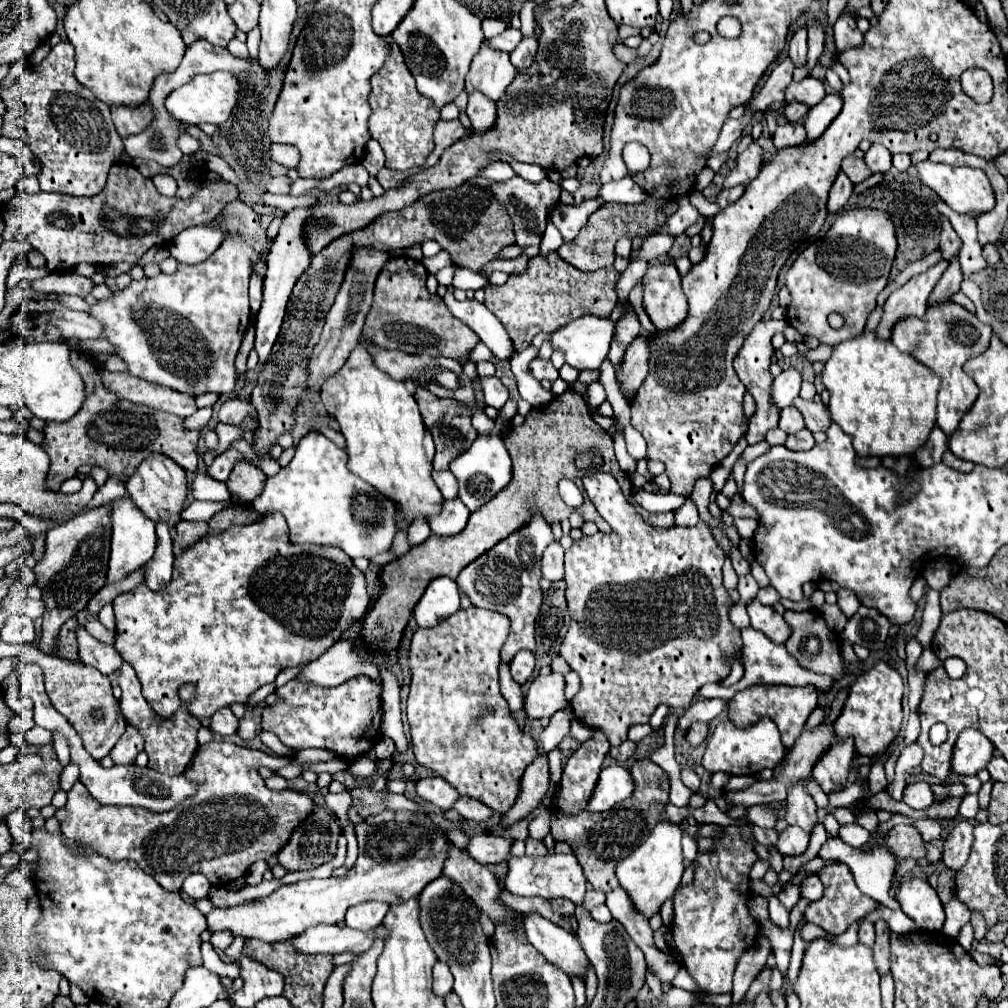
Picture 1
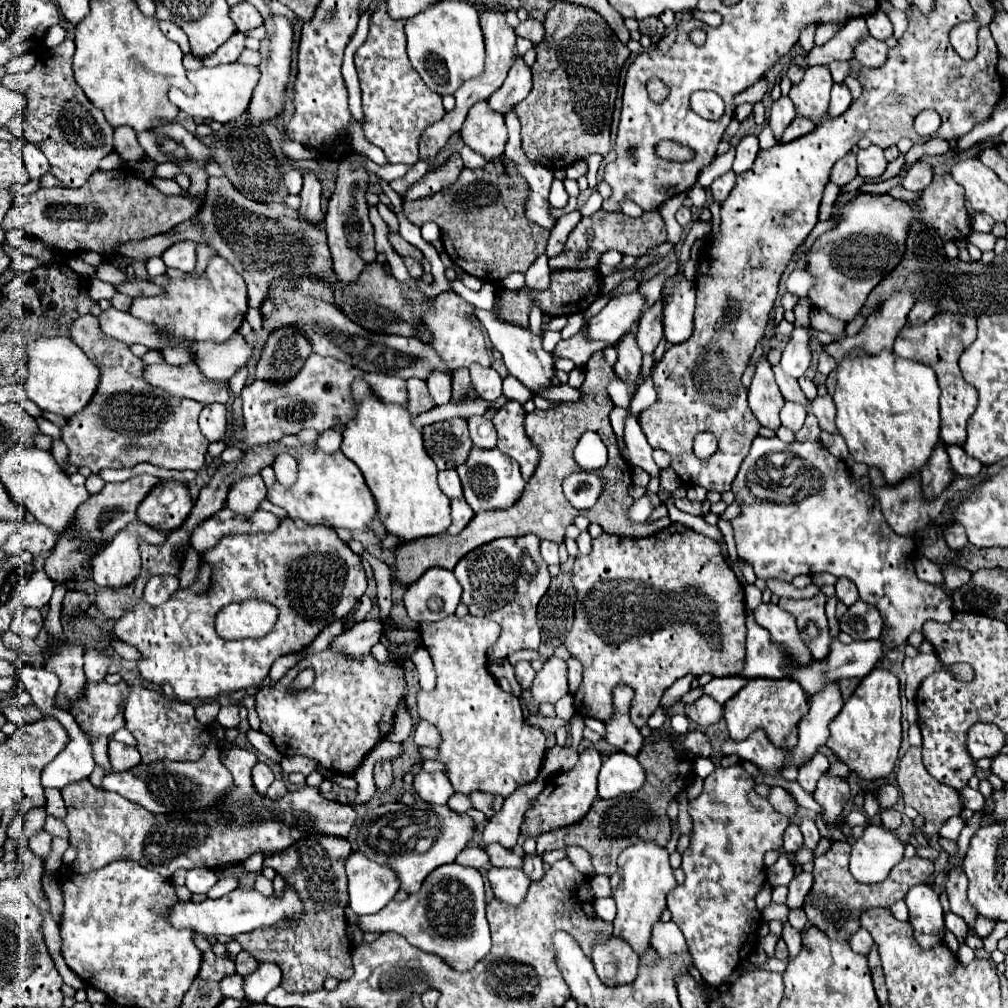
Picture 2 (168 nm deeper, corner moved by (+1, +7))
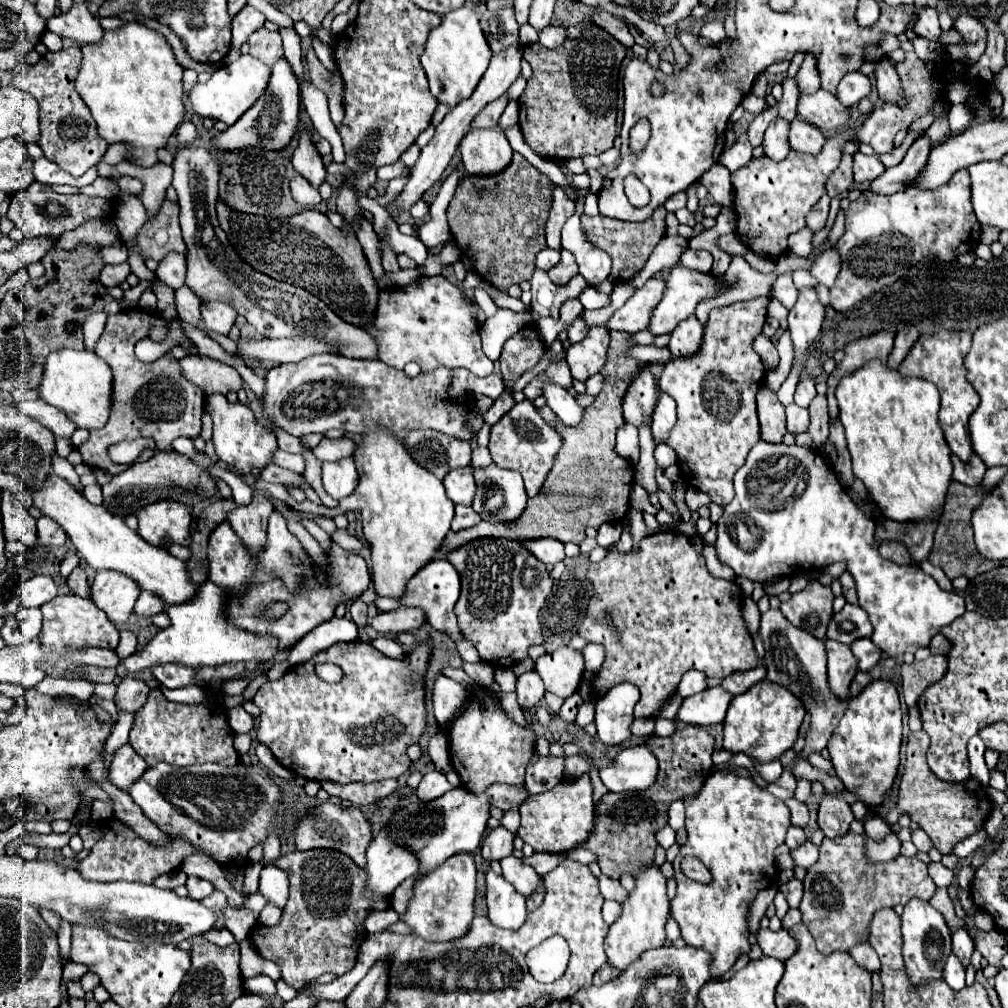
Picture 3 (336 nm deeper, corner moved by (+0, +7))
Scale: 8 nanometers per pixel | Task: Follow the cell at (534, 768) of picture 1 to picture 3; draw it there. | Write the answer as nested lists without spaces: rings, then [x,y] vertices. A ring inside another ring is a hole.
[[[502,824],[490,830],[482,842],[482,856],[486,860],[500,860],[510,856],[514,850],[514,834],[508,832]]]

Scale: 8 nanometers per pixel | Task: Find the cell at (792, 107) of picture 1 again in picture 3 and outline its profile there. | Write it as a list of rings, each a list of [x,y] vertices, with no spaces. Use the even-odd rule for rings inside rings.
[[[778,116],[770,122],[766,134],[764,134],[764,154],[772,160],[784,160],[790,152],[788,144],[788,120],[780,120]]]

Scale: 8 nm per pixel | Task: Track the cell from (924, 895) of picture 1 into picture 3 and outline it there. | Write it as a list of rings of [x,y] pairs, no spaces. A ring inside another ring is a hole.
[[[912,898],[904,906],[902,914],[902,938],[904,938],[904,962],[912,984],[922,984],[926,980],[942,978],[942,966],[948,958],[950,948],[950,928],[944,916],[928,902],[920,898]]]

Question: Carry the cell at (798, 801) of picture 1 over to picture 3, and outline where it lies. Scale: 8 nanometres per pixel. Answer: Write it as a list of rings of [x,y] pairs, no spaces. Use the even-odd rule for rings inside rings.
[[[806,840],[800,848],[792,850],[790,852],[796,866],[802,866],[802,868],[810,868],[816,860],[818,860],[818,846],[812,842],[812,840]]]

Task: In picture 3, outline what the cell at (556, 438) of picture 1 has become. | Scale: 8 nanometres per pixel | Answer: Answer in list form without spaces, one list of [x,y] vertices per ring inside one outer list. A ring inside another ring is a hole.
[[[610,332],[610,348],[605,365],[600,370],[604,376],[604,388],[596,396],[596,400],[584,410],[584,420],[576,426],[560,424],[560,418],[548,408],[540,408],[540,416],[552,424],[552,428],[562,436],[564,444],[556,454],[556,460],[546,476],[546,482],[538,496],[528,498],[528,506],[520,518],[506,522],[506,524],[490,524],[482,520],[480,524],[460,530],[448,532],[444,544],[436,552],[436,558],[446,558],[456,548],[478,540],[478,538],[514,538],[514,540],[536,540],[540,536],[552,536],[560,542],[576,542],[580,544],[584,538],[584,528],[594,526],[598,528],[604,522],[620,522],[628,510],[628,492],[634,480],[634,466],[630,460],[618,456],[614,452],[616,444],[616,430],[624,424],[622,418],[622,396],[638,370],[638,362],[628,358],[628,348],[632,346],[630,334],[626,332]]]

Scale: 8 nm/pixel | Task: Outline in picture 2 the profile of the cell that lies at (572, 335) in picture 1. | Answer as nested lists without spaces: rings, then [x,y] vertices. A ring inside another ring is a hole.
[[[639,290],[619,294],[597,316],[591,318],[587,328],[589,340],[607,340],[615,344],[631,330],[631,324],[639,320],[645,304],[645,296]]]

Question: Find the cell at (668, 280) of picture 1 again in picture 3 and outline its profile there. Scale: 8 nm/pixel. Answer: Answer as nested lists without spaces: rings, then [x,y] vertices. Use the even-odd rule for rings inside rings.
[[[690,316],[688,320],[682,320],[674,332],[670,334],[668,350],[672,356],[690,356],[698,350],[702,342],[702,324],[696,316]]]

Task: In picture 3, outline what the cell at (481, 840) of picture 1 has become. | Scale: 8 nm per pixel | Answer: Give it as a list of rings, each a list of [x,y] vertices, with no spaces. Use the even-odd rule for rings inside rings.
[[[506,856],[500,860],[500,866],[502,866],[502,874],[508,882],[514,884],[514,888],[524,894],[524,896],[530,896],[536,886],[538,886],[538,874],[534,872],[532,866],[524,864],[522,860],[514,858],[514,856]]]

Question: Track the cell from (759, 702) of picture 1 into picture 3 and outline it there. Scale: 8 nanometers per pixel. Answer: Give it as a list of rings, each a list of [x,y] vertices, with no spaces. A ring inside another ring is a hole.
[[[764,678],[744,694],[732,698],[724,718],[724,750],[730,750],[734,754],[744,752],[760,762],[776,760],[798,740],[798,728],[802,724],[804,714],[806,710],[800,698],[784,690],[784,686],[772,684]]]

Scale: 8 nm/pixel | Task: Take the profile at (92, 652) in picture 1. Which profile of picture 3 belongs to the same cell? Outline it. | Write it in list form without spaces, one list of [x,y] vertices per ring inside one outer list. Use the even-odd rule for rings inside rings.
[[[96,684],[94,686],[94,696],[98,696],[98,698],[114,700],[114,694],[116,694],[116,686],[114,684]]]

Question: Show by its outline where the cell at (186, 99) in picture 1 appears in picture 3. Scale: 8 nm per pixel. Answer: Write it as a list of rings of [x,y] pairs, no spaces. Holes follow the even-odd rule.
[[[244,54],[232,64],[224,64],[220,70],[216,70],[208,82],[196,82],[188,92],[188,104],[198,116],[222,120],[230,126],[258,100],[258,96],[264,92],[268,84],[268,78],[270,78],[270,66],[262,64],[250,54]]]

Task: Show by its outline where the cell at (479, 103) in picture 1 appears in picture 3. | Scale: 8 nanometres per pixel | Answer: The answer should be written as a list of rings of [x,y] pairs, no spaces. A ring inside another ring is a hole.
[[[500,128],[470,130],[460,142],[462,162],[468,174],[496,174],[512,160],[512,148]]]

